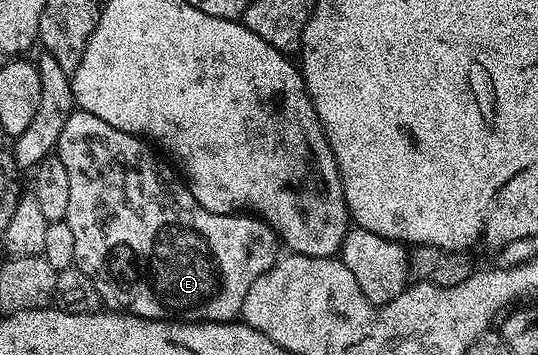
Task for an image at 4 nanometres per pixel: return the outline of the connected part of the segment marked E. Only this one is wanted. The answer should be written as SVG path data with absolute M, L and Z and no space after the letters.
M75 111L63 123L63 135L59 135L55 153L63 159L63 167L67 167L71 186L71 196L65 220L75 234L75 265L95 283L95 291L99 291L102 306L106 310L119 313L132 313L134 317L146 317L148 321L188 321L200 323L202 321L231 321L241 316L243 299L247 299L247 291L251 291L251 283L259 279L266 271L277 262L279 256L279 238L271 226L266 225L256 215L234 215L231 213L212 213L207 211L191 195L188 184L180 176L173 174L169 165L164 165L155 154L154 150L142 138L131 133L124 133L111 123L103 123L95 115L84 111Z

